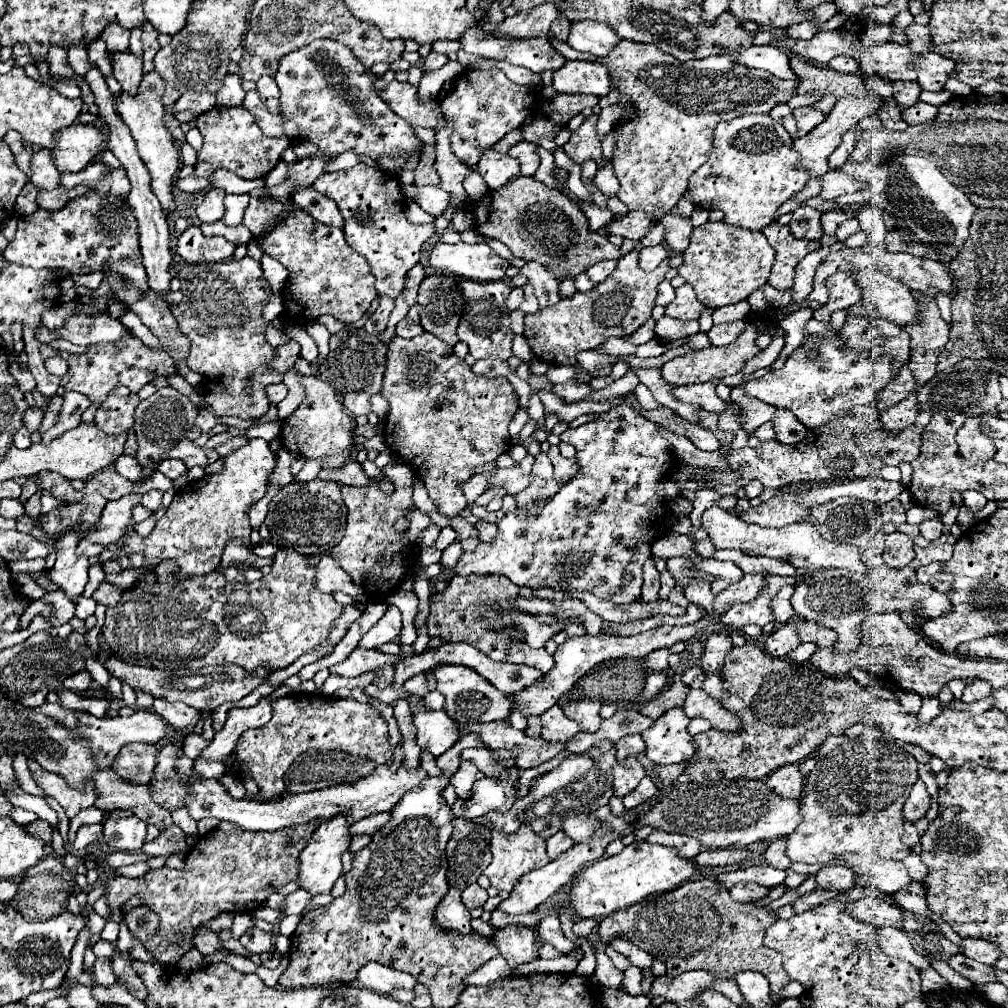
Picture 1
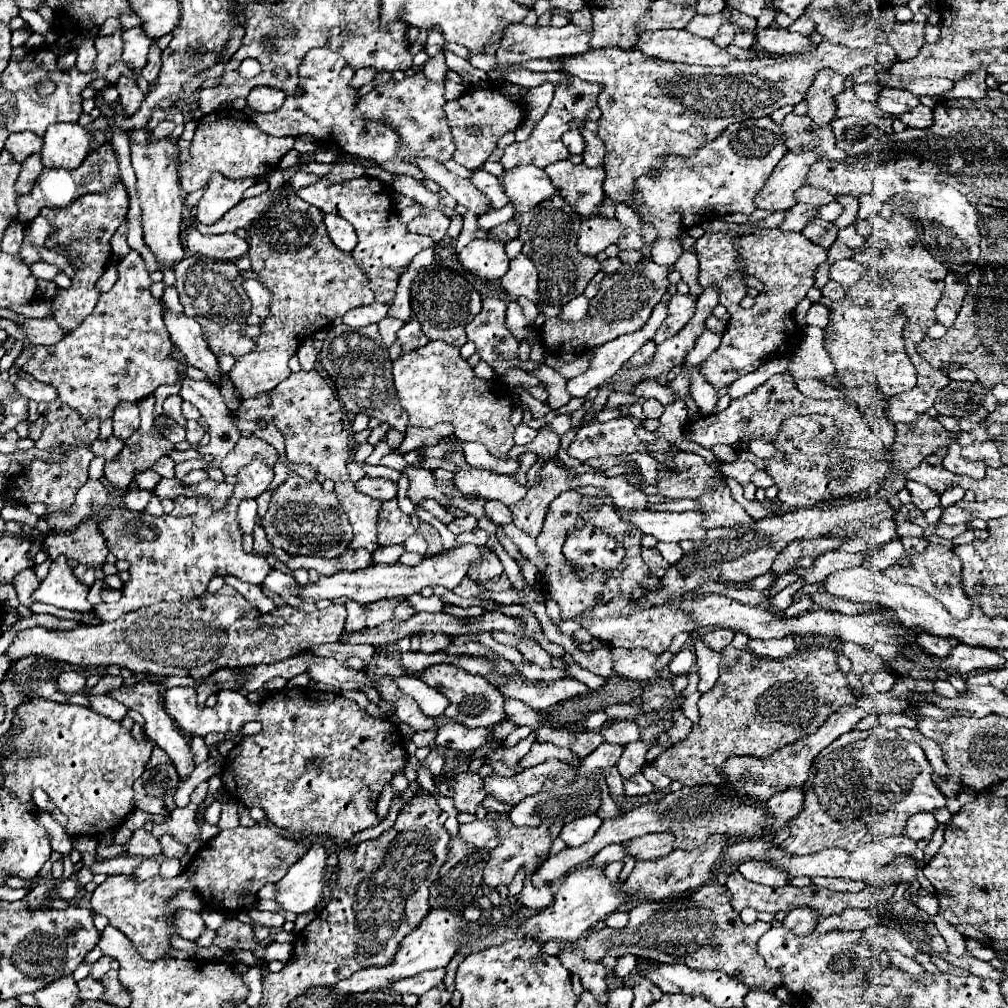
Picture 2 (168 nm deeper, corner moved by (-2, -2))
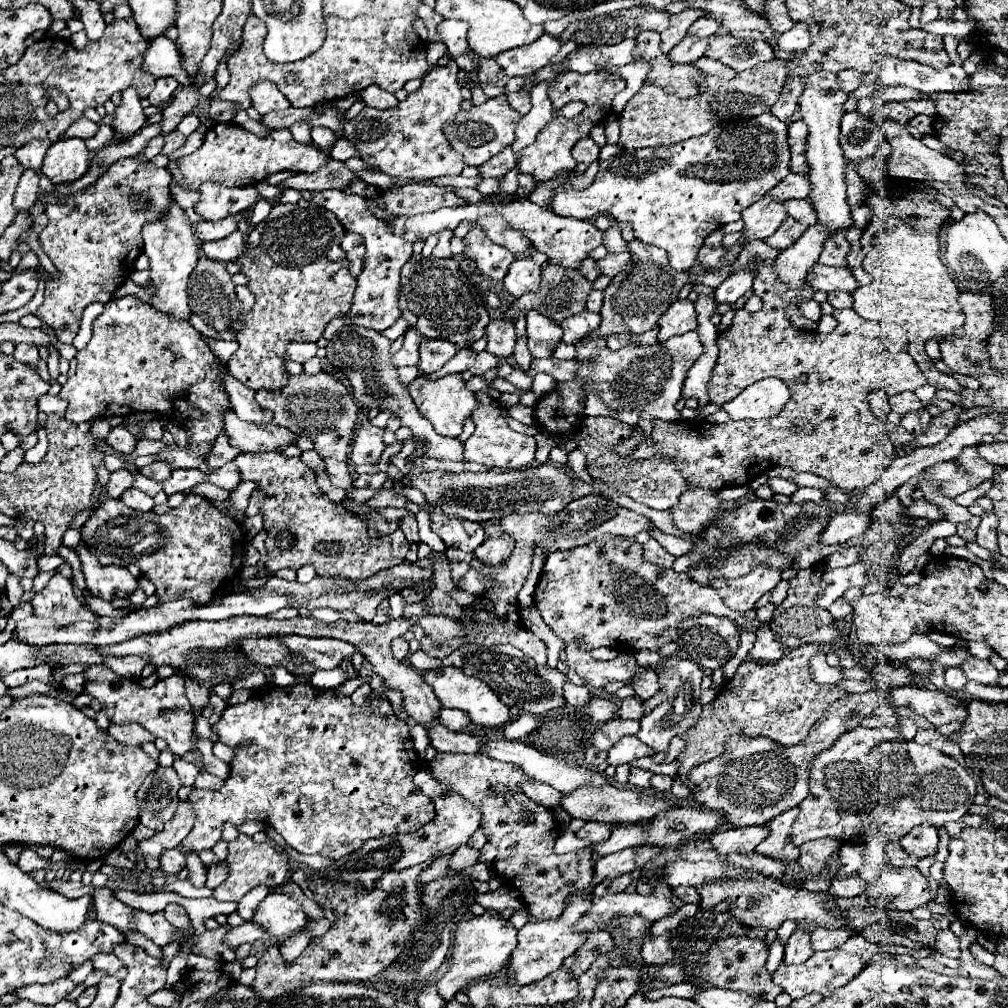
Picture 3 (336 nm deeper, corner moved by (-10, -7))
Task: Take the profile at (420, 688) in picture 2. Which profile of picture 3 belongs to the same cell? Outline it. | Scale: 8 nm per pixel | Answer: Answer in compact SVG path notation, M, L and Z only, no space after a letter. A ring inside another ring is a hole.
M444 709L440 711L440 723L450 729L450 731L466 731L470 729L472 721L470 717L466 717L464 711L458 711L458 709Z

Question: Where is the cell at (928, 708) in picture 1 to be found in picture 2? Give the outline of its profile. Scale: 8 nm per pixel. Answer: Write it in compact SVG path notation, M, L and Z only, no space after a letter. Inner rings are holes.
M934 682L934 694L942 696L942 698L956 698L958 692L950 682Z

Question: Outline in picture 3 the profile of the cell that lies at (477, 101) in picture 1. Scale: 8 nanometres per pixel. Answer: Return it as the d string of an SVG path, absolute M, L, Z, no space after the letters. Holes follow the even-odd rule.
M500 95L500 97L488 99L486 103L482 103L478 107L472 107L470 111L460 111L454 117L454 121L446 123L444 135L450 143L450 147L464 157L466 165L480 167L490 157L500 153L504 147L508 147L514 141L514 131L516 131L516 125L520 119L522 119L522 115L508 105L506 95Z

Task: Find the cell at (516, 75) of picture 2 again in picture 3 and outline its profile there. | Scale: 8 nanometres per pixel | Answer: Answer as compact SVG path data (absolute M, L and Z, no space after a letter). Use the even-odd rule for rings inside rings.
M482 59L480 61L480 73L478 81L486 97L496 97L496 95L506 95L510 91L518 91L530 77L508 77L502 71L496 71L496 61L494 59Z

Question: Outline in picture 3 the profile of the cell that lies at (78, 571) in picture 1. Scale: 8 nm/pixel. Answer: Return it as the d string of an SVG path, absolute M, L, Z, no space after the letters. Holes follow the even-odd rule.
M56 573L48 585L34 595L30 601L34 615L50 617L58 623L58 627L66 627L78 621L94 621L96 613L82 607L72 591L72 583L68 577Z

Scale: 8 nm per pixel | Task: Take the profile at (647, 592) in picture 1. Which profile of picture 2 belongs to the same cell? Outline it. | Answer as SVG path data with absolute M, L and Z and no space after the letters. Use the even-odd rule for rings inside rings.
M644 548L642 550L642 560L646 562L646 566L650 568L652 574L656 574L656 578L662 578L666 574L666 570L670 568L670 564L660 556L658 550L650 550L650 548Z

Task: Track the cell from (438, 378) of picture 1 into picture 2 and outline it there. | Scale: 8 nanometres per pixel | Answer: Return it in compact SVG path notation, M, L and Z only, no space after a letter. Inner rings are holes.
M434 340L418 350L402 352L392 370L400 406L408 412L410 426L432 428L438 422L450 422L456 430L456 438L480 442L496 458L506 456L514 446L514 426L510 424L512 394L508 386L500 380L476 378L472 366L460 356L458 348Z

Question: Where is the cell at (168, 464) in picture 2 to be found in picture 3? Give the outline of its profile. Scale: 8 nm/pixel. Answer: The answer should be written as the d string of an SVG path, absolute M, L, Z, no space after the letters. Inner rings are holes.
M156 461L156 463L150 463L146 467L140 467L140 475L144 477L150 477L150 479L156 479L156 481L166 481L170 477L170 467L162 461Z

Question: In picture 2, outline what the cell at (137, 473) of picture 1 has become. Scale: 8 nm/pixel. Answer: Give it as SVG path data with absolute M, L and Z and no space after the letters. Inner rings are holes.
M144 470L144 472L134 474L134 482L138 484L138 488L154 490L154 486L158 484L158 474L154 470Z

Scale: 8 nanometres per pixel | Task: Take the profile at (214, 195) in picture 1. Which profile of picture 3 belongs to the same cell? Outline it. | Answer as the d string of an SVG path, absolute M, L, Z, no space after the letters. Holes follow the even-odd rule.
M202 183L200 201L194 211L204 221L218 221L226 215L238 215L258 201L256 187L224 187L218 183Z

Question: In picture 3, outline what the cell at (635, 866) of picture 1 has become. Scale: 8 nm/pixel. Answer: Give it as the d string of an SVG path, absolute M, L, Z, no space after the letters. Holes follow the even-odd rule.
M576 893L570 897L568 907L564 913L554 919L554 921L530 921L518 931L518 945L512 951L510 963L508 963L508 973L510 973L510 983L518 985L528 985L538 979L544 979L546 975L554 973L558 967L562 967L564 959L570 957L586 939L584 933L576 933L572 927L578 923L580 917L592 907L592 901L588 899L586 893Z

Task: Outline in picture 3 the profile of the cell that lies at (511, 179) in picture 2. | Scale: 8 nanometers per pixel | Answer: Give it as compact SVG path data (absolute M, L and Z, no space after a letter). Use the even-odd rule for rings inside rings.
M762 113L748 119L736 119L720 123L710 133L686 139L674 147L652 147L638 151L622 151L610 161L600 163L596 181L584 191L564 191L554 197L552 211L556 215L574 219L592 219L598 215L610 215L616 221L628 221L636 239L646 245L664 249L670 257L670 265L676 271L688 271L702 247L704 239L726 223L738 221L740 213L762 199L772 187L776 187L790 173L788 151L788 125L772 113Z

